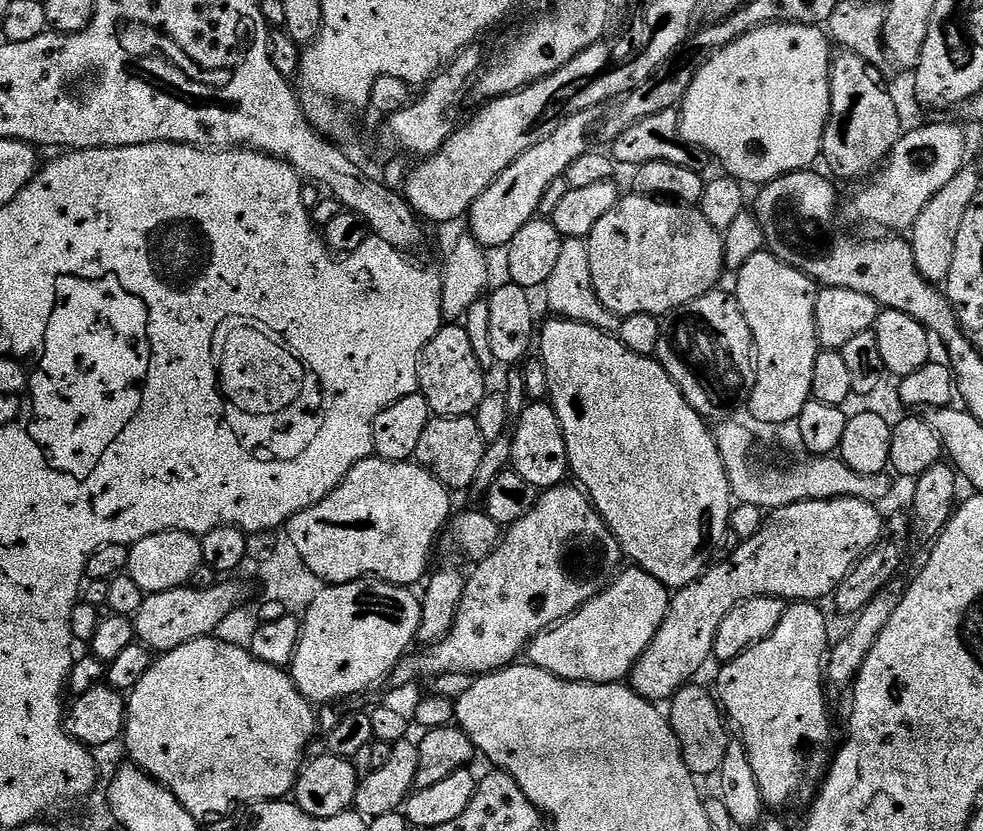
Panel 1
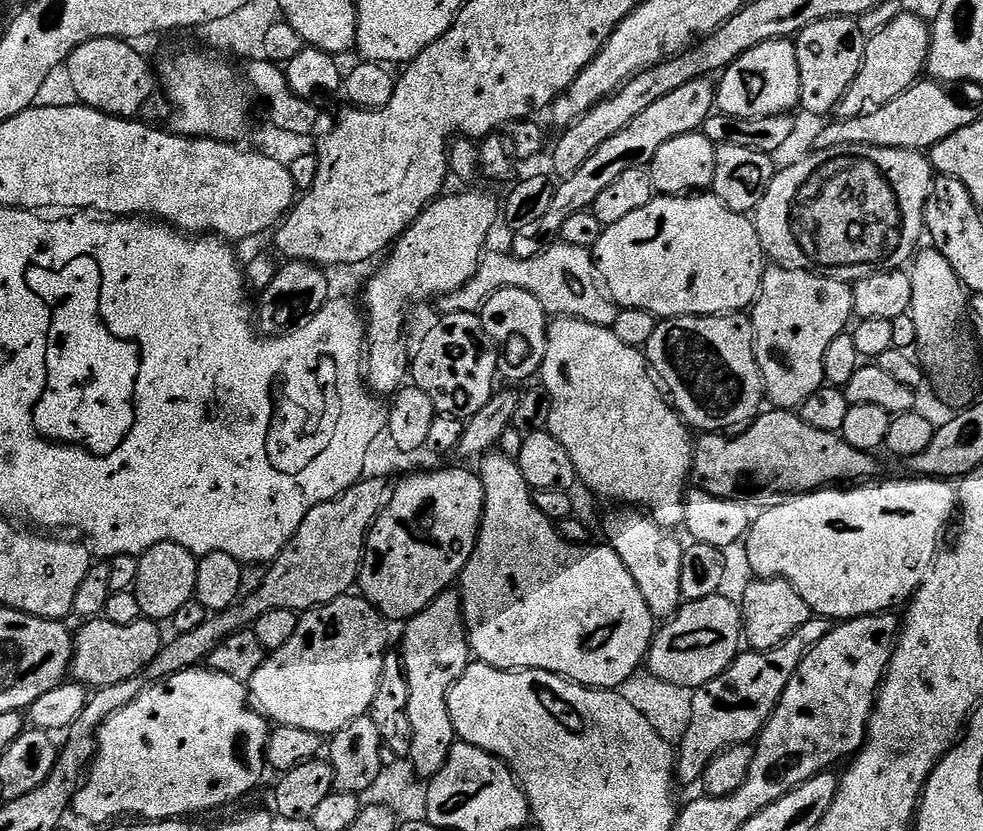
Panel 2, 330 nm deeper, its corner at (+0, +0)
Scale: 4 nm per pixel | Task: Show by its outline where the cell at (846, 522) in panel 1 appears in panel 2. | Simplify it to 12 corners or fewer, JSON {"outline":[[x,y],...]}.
{"outline":[[944,478],[829,486],[751,521],[753,577],[832,622],[907,605]]}

